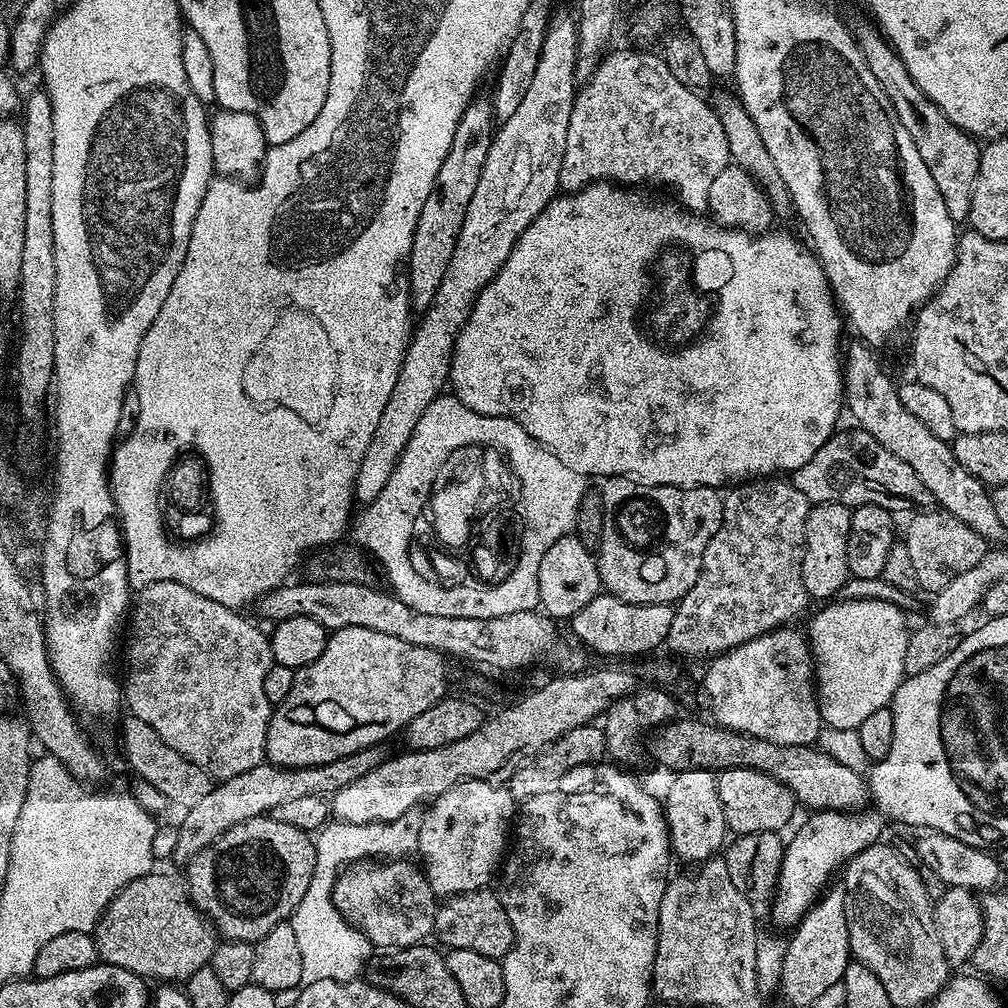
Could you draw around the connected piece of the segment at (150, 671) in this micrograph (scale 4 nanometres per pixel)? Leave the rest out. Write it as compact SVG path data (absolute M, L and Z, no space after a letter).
M173 580L150 582L135 593L127 628L128 681L123 681L122 696L131 715L154 726L167 744L206 770L213 781L229 780L265 763L266 734L274 711L266 698L266 674L274 663L267 631L251 624L237 609L194 594L190 586Z

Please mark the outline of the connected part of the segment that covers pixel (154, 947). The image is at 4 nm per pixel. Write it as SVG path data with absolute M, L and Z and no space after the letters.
M153 870L140 878L134 878L108 904L108 909L100 916L94 929L96 949L100 960L106 964L122 966L155 982L187 982L194 970L209 967L218 943L218 933L212 921L192 903L188 885L176 876Z

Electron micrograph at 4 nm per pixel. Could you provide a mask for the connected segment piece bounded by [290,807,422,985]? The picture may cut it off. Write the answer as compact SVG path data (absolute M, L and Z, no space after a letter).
M415 807L406 810L406 814L397 820L379 824L351 824L333 819L315 833L314 874L310 878L310 886L306 886L306 894L302 894L302 902L298 902L290 917L294 935L298 937L298 950L302 950L301 985L319 980L354 980L363 973L360 972L363 968L365 971L374 946L368 941L366 933L349 922L336 908L332 901L333 885L341 869L357 860L411 857L420 847L421 819L421 809Z

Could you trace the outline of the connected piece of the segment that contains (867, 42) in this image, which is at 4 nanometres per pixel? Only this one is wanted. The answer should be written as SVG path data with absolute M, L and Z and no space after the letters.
M875 27L857 31L855 38L866 66L870 66L870 74L874 74L874 78L878 78L878 86L886 90L886 98L890 98L890 106L894 106L898 122L902 122L902 126L906 126L906 134L914 138L914 146L918 146L918 154L922 154L922 162L926 162L926 170L930 170L934 186L938 186L938 194L942 194L942 202L946 202L946 214L950 214L954 221L967 221L978 178L981 145L954 126L946 114L942 114L942 110L938 110L938 106L930 102L922 90L918 90L902 58Z

